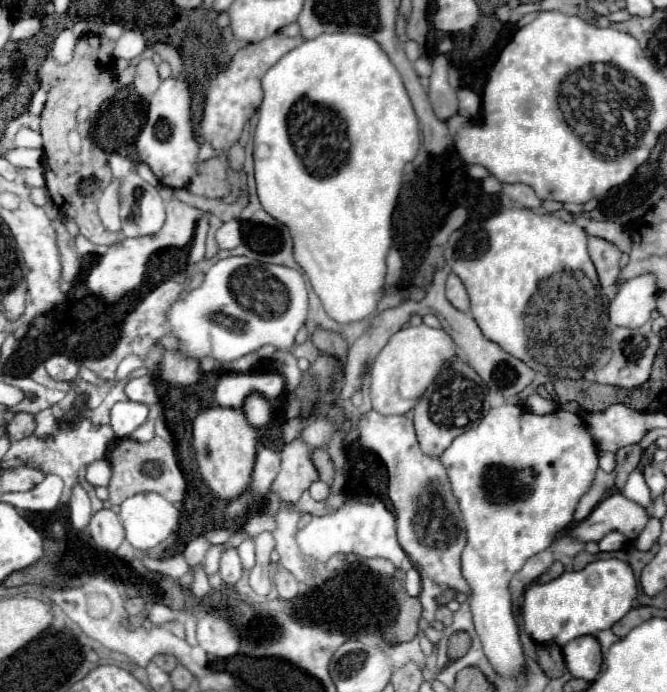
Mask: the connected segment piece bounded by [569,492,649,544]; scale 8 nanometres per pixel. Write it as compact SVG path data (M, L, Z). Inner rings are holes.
M621 492L609 494L601 500L595 510L581 522L571 528L571 538L575 542L599 542L605 534L617 530L629 540L635 540L639 532L645 528L649 514L643 506L631 502Z

